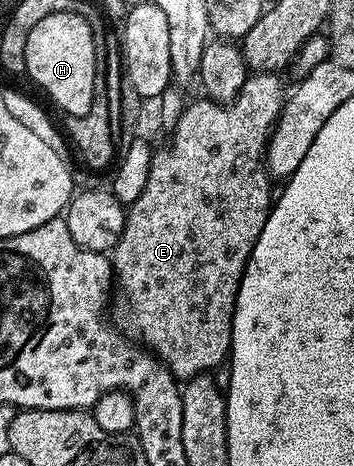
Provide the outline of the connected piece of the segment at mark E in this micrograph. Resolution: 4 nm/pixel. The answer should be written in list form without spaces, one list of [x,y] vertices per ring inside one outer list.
[[[252,72],[248,76],[245,87],[241,87],[241,91],[229,105],[219,105],[215,101],[206,99],[195,102],[192,100],[178,120],[176,129],[169,134],[171,145],[165,146],[164,149],[156,148],[152,152],[149,183],[145,183],[145,191],[141,191],[141,195],[137,195],[137,199],[126,210],[125,227],[113,250],[113,273],[117,278],[118,292],[119,289],[123,292],[123,298],[119,301],[119,313],[123,316],[121,329],[128,338],[142,342],[164,365],[169,367],[169,371],[176,379],[190,379],[199,374],[210,374],[228,360],[231,352],[231,324],[235,314],[237,291],[243,272],[247,270],[247,260],[251,258],[253,247],[265,227],[273,204],[273,192],[271,193],[273,178],[267,171],[265,154],[267,140],[271,138],[271,132],[275,129],[275,120],[283,110],[285,89],[283,93],[281,78],[279,73]]]

